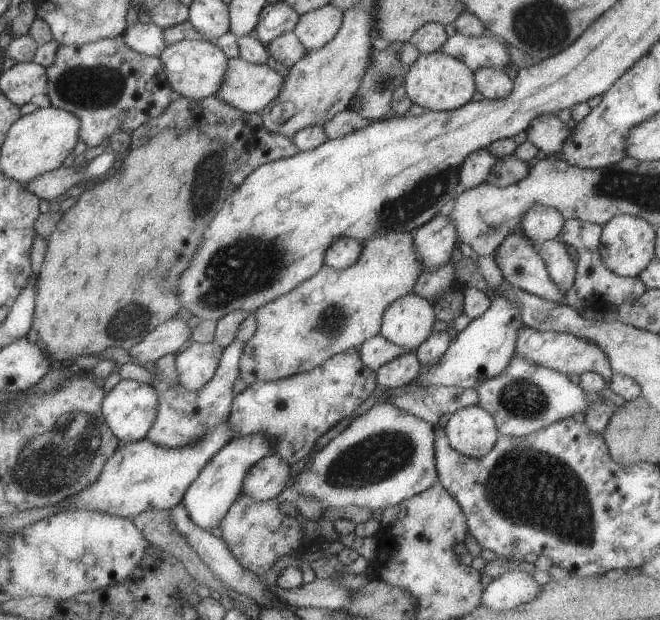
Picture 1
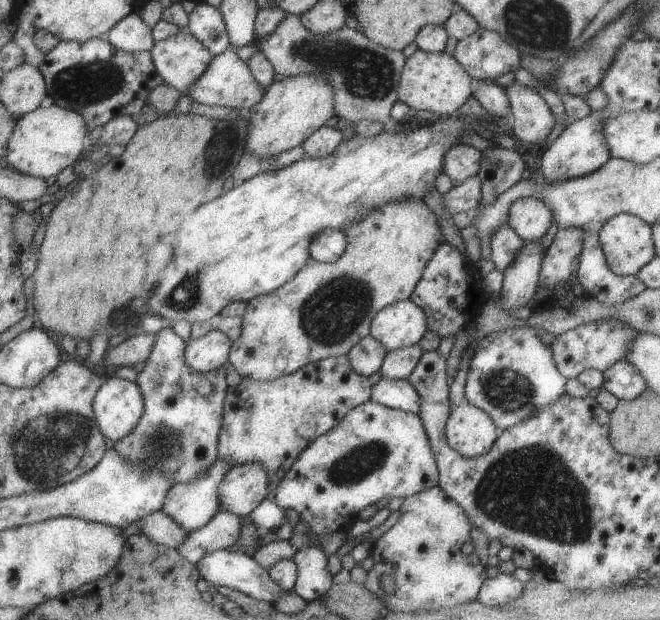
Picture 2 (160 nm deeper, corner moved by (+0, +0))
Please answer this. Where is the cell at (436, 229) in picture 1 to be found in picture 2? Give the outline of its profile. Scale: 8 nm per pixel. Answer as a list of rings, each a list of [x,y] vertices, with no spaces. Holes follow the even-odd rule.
[[[475,174],[463,179],[458,186],[451,187],[443,196],[444,207],[450,216],[456,212],[469,212],[476,210],[480,202],[481,180]]]

